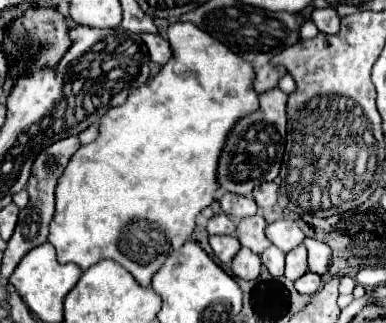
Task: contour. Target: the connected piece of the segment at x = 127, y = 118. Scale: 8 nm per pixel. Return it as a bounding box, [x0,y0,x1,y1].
[48,20,258,288]

